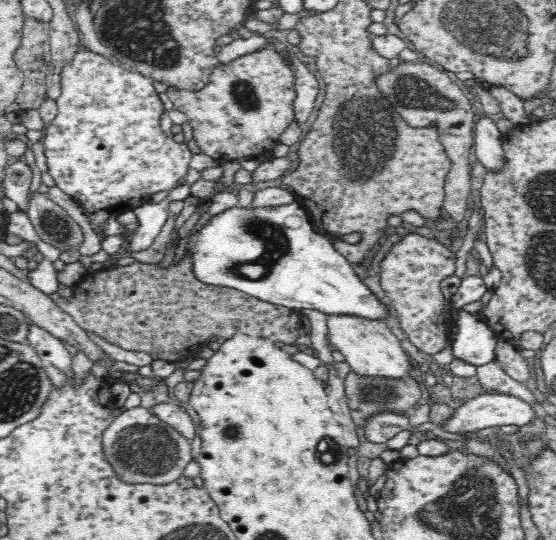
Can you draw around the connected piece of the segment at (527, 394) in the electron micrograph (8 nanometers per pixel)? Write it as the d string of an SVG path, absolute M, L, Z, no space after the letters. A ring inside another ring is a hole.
M496 358L491 359L485 365L479 365L476 369L476 376L481 382L481 389L497 389L500 393L520 397L528 404L535 400L535 396L527 389L522 382L515 381L511 376L504 372L501 364L498 363Z

